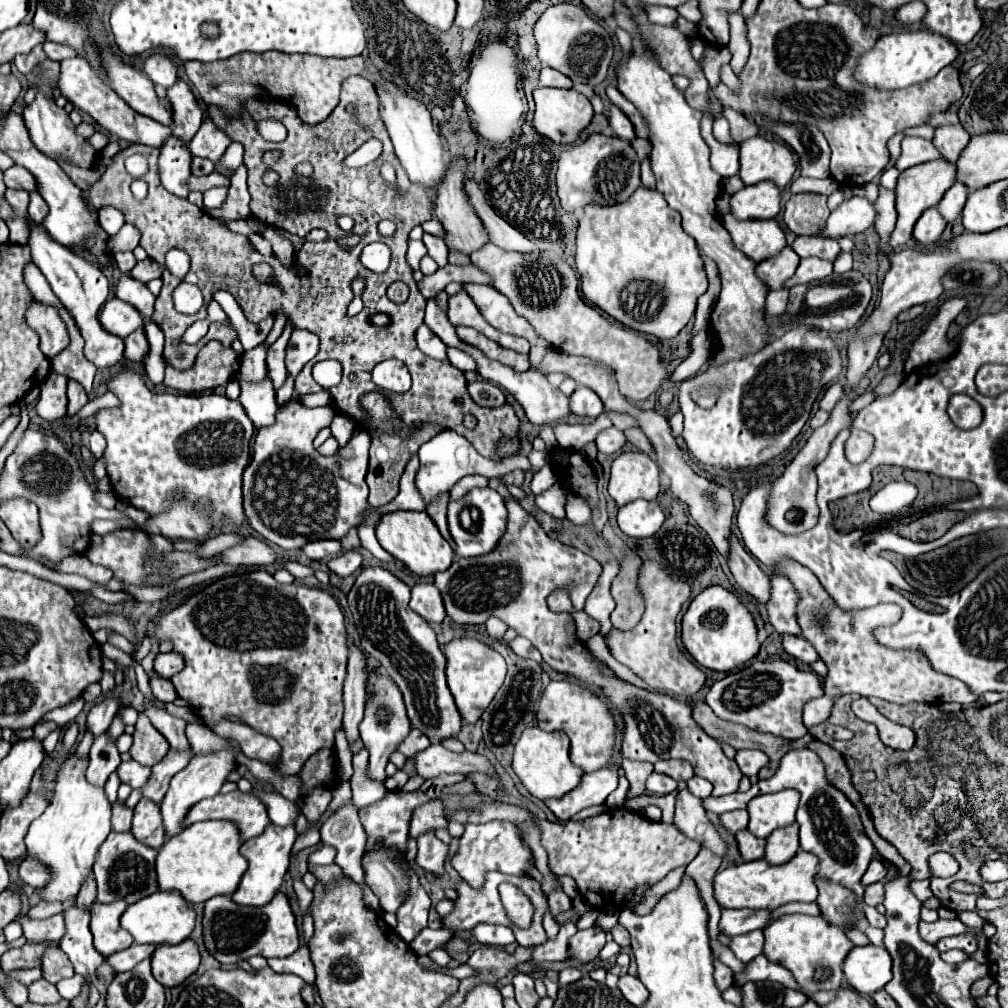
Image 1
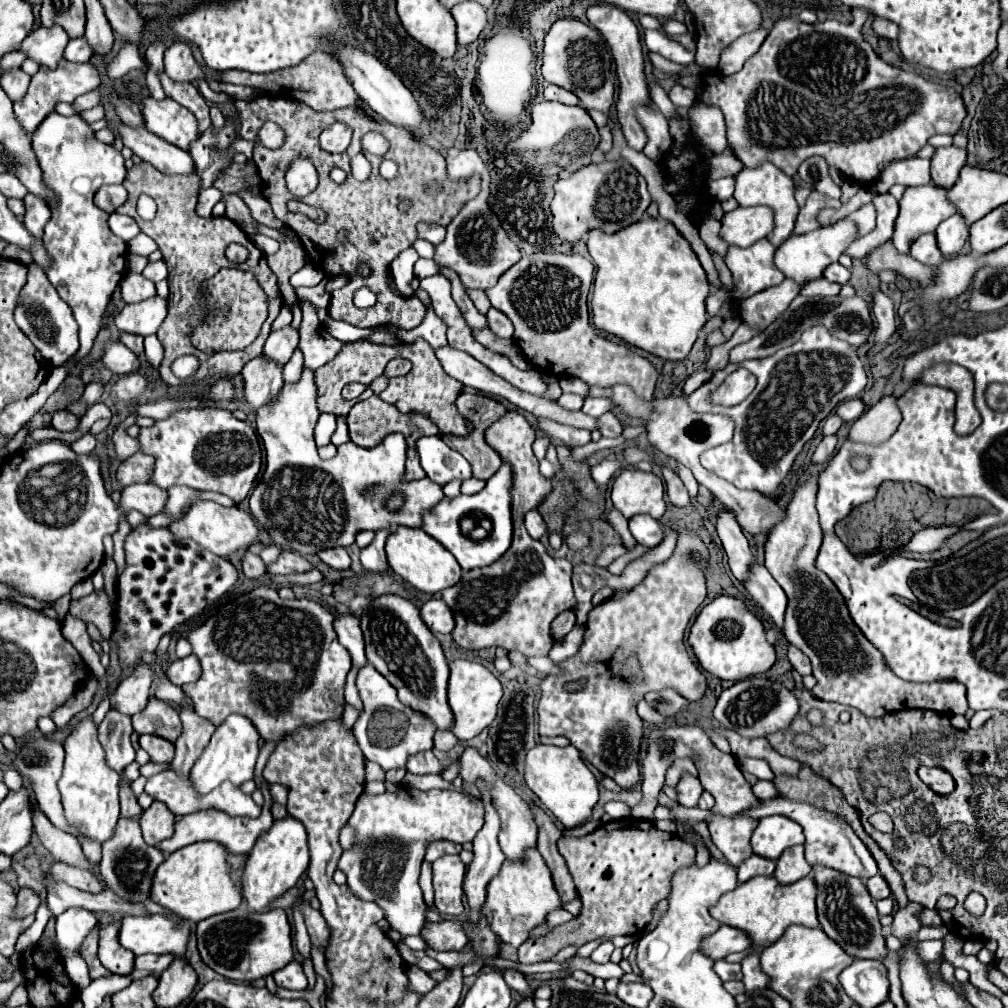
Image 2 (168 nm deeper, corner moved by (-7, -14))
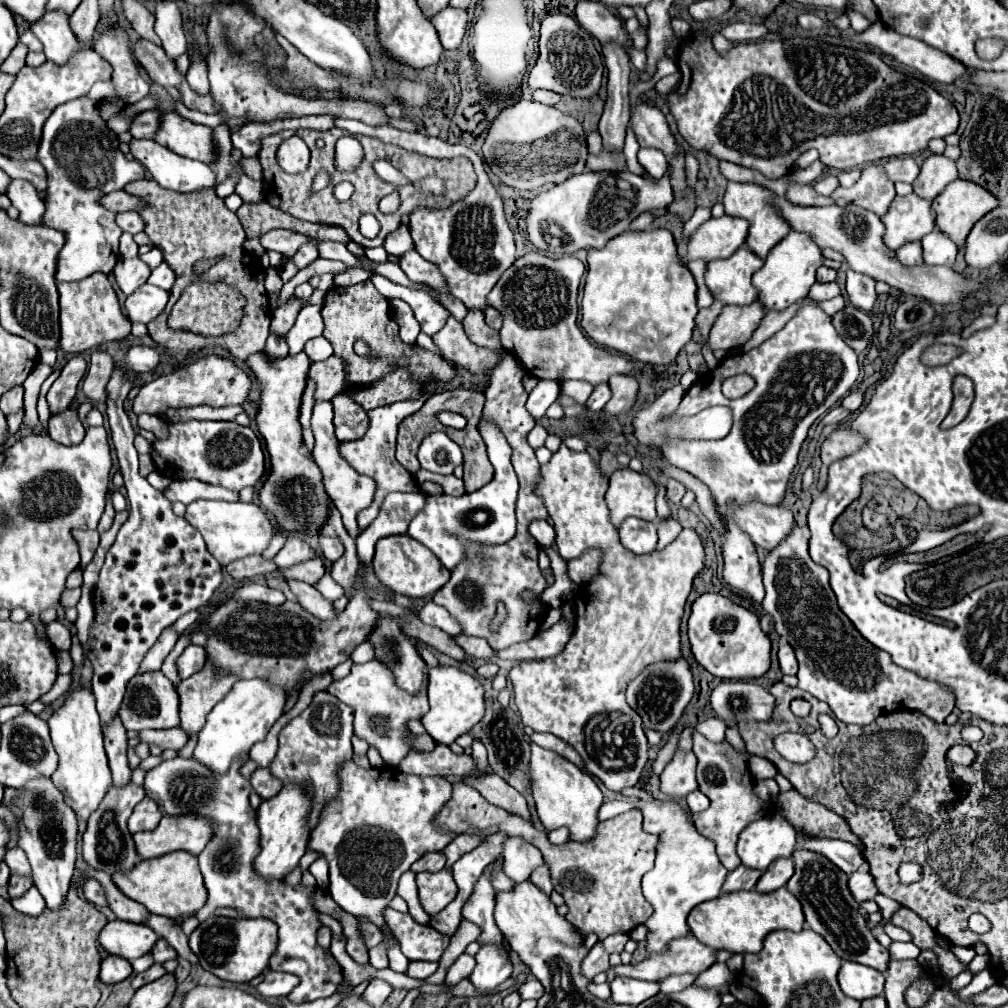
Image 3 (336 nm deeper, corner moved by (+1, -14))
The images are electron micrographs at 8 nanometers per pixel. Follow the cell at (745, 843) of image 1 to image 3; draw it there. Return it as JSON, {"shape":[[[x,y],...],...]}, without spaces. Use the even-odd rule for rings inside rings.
{"shape":[[[740,864],[736,870],[728,872],[726,882],[722,886],[724,892],[736,892],[736,890],[752,890],[758,882],[758,878],[762,876],[762,872],[756,872],[754,868],[748,868],[744,864]]]}

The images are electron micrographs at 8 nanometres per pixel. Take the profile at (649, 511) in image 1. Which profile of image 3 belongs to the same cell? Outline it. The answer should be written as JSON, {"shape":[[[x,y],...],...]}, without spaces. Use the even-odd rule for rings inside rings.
{"shape":[[[626,518],[618,532],[622,544],[634,554],[650,554],[656,548],[658,534],[656,524],[652,522],[644,522],[640,518]]]}

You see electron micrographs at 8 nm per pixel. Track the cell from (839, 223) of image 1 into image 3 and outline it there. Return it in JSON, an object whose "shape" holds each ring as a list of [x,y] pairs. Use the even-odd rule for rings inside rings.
{"shape":[[[790,232],[770,250],[764,266],[752,276],[752,284],[760,292],[758,300],[766,306],[766,310],[784,310],[790,304],[806,298],[808,290],[816,282],[816,270],[822,266],[822,262],[822,248],[812,240],[812,236],[804,236],[804,232]]]}

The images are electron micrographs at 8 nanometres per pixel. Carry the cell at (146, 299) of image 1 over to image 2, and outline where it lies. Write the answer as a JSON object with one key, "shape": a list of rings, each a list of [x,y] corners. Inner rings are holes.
{"shape":[[[126,272],[124,280],[120,282],[120,292],[122,292],[122,300],[126,304],[132,304],[132,302],[140,302],[148,296],[154,296],[156,288],[154,288],[154,282],[150,282],[142,274]]]}

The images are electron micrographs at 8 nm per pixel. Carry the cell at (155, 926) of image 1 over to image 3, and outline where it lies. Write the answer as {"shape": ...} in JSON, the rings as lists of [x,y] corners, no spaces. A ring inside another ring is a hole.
{"shape":[[[112,920],[100,932],[100,944],[106,948],[108,954],[116,954],[126,958],[128,962],[148,954],[156,944],[158,936],[152,928],[144,924]]]}

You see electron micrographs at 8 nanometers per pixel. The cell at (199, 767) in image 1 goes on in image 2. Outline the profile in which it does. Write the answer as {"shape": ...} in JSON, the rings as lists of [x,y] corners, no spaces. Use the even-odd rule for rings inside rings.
{"shape":[[[230,714],[214,730],[208,746],[204,748],[202,756],[196,760],[196,764],[190,772],[190,778],[192,778],[192,784],[196,786],[196,790],[200,794],[204,794],[204,792],[210,792],[212,788],[220,786],[224,780],[230,780],[236,786],[242,786],[246,780],[252,780],[254,778],[254,766],[256,766],[258,752],[260,752],[258,740],[260,740],[260,734],[258,734],[256,726],[246,716]]]}

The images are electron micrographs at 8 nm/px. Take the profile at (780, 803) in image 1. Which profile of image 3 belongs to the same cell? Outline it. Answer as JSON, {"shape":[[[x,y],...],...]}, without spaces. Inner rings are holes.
{"shape":[[[778,812],[748,824],[738,838],[738,856],[748,868],[766,870],[770,862],[792,856],[796,846],[796,830]]]}

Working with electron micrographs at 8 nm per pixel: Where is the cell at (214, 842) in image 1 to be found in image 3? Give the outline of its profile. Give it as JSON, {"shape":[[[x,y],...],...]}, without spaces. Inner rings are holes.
{"shape":[[[184,850],[164,854],[162,858],[142,860],[126,874],[114,874],[112,880],[118,884],[118,888],[130,896],[132,900],[144,904],[148,912],[168,916],[168,918],[180,918],[180,916],[192,916],[196,914],[208,900],[208,890],[204,888],[204,880],[200,876],[200,868],[196,864],[196,856]]]}

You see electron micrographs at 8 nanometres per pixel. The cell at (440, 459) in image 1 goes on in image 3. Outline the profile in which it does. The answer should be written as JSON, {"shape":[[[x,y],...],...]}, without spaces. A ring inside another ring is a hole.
{"shape":[[[432,432],[422,440],[418,448],[420,468],[438,474],[452,474],[456,466],[462,464],[462,452],[456,442],[452,442],[444,432]]]}

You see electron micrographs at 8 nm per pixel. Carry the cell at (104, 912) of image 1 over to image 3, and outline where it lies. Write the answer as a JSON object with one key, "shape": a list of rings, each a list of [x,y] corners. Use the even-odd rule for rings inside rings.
{"shape":[[[106,956],[100,964],[100,982],[118,984],[132,974],[132,966],[122,956]]]}

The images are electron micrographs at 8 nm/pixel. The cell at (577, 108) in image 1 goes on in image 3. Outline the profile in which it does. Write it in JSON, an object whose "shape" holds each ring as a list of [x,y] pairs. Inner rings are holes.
{"shape":[[[520,100],[504,108],[488,130],[482,154],[490,170],[508,186],[518,190],[534,190],[548,182],[564,182],[586,168],[586,134],[582,124],[554,106],[534,100]]]}

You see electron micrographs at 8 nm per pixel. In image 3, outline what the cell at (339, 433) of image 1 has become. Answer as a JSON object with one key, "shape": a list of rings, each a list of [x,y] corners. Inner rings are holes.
{"shape":[[[316,402],[314,404],[314,412],[312,412],[312,432],[316,438],[316,446],[312,450],[312,456],[316,460],[316,464],[320,466],[322,474],[324,474],[324,486],[328,490],[328,494],[332,496],[334,506],[340,510],[342,514],[342,522],[348,530],[348,534],[352,538],[356,538],[360,534],[360,528],[356,524],[356,514],[364,508],[368,508],[374,500],[374,492],[376,492],[376,482],[372,478],[354,472],[354,468],[350,468],[344,458],[338,454],[338,440],[332,428],[332,404],[330,402]]]}

